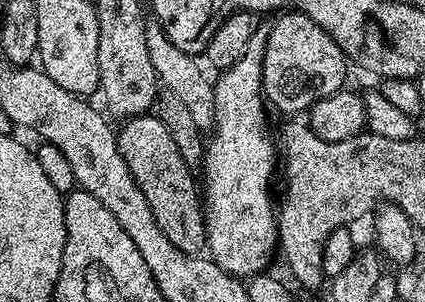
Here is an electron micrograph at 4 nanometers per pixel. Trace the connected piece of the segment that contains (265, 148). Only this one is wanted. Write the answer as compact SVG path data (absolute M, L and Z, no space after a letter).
M258 26L255 37L247 45L247 53L235 61L227 70L220 72L213 83L215 93L215 121L213 129L205 145L203 172L203 206L205 208L205 238L207 251L214 263L222 267L229 275L252 277L260 275L273 259L273 251L278 250L277 211L275 210L275 195L269 192L273 183L273 170L279 167L279 147L269 136L269 123L265 120L267 100L261 89L263 77L263 57L269 36L269 27Z

